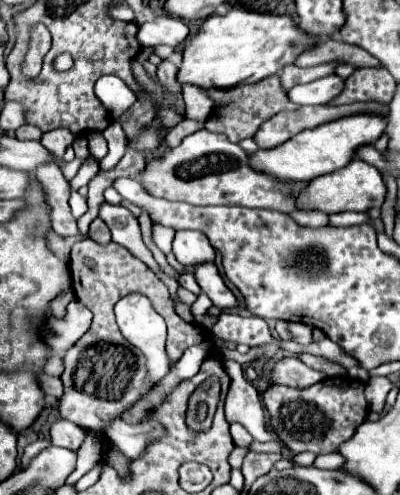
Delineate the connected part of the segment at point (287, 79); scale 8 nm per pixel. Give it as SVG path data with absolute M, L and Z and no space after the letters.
M324 63L324 65L316 65L316 67L308 67L308 69L302 69L302 67L296 67L296 65L288 65L288 67L284 67L280 71L280 83L288 91L294 85L310 83L310 81L316 81L320 77L332 75L334 69L336 69L336 65L338 63Z

